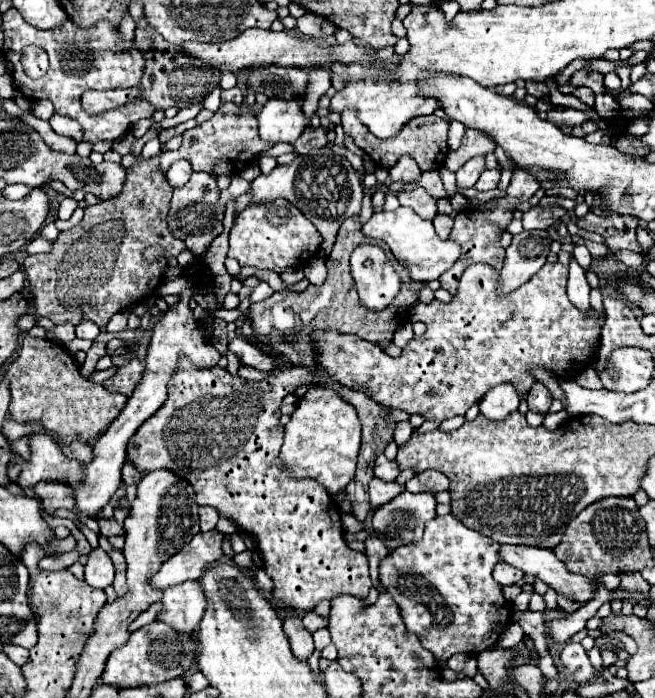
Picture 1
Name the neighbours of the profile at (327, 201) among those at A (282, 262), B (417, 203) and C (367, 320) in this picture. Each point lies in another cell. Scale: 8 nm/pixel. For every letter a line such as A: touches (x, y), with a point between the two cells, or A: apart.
A: touches (300, 211)
B: apart
C: touches (343, 221)

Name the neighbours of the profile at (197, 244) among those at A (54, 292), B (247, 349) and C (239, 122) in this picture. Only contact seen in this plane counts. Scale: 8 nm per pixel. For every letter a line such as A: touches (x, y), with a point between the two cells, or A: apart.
A: touches (168, 226)
B: apart
C: touches (206, 172)

